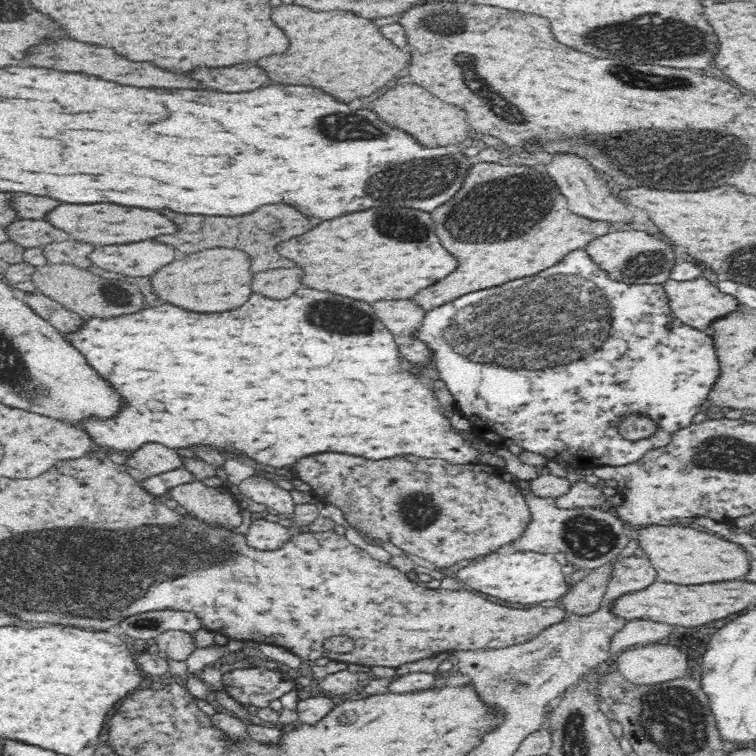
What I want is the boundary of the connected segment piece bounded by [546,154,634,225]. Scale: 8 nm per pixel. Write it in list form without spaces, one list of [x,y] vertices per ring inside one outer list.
[[[568,154],[554,155],[551,163],[547,166],[546,172],[552,177],[559,191],[567,198],[570,211],[576,216],[591,220],[608,223],[621,222],[622,220],[632,224],[634,216],[632,212],[624,206],[622,201],[618,201],[614,196],[614,190],[607,186],[607,182],[602,176],[582,158],[574,158]]]

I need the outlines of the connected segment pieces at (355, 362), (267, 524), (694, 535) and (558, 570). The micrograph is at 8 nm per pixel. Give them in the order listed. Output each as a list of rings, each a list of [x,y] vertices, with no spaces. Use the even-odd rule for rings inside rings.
[[[302,288],[294,292],[288,300],[272,300],[264,298],[260,294],[252,294],[248,302],[236,310],[220,312],[220,314],[190,314],[186,310],[180,310],[170,304],[162,306],[148,306],[134,314],[122,314],[118,318],[90,318],[84,320],[84,324],[76,332],[64,334],[64,338],[86,358],[88,366],[110,386],[116,386],[120,392],[120,414],[118,418],[98,418],[90,416],[84,422],[80,422],[80,428],[94,440],[100,448],[112,448],[118,452],[136,452],[144,444],[160,442],[168,448],[196,448],[196,446],[210,446],[214,450],[224,452],[238,452],[248,458],[252,458],[258,464],[284,468],[296,464],[300,458],[320,454],[320,452],[346,452],[352,456],[362,456],[368,460],[384,460],[404,454],[424,456],[424,458],[446,458],[450,462],[472,463],[478,455],[489,452],[495,445],[490,444],[487,438],[478,439],[479,444],[470,446],[460,438],[454,430],[450,430],[450,422],[442,418],[442,414],[436,408],[436,400],[428,388],[428,382],[412,380],[410,372],[400,368],[398,350],[394,344],[392,334],[384,328],[384,324],[374,316],[372,308],[364,302],[354,302],[350,298],[342,298],[338,294],[318,292],[310,288]]]
[[[266,519],[252,521],[245,542],[254,550],[276,550],[291,538],[289,530]]]
[[[644,524],[638,532],[637,553],[645,556],[660,581],[678,584],[702,584],[734,580],[748,570],[748,558],[742,547],[693,525]]]
[[[496,550],[480,555],[476,560],[458,570],[456,579],[466,588],[484,593],[510,603],[532,605],[544,601],[559,602],[568,593],[570,581],[562,574],[562,564],[556,562],[552,554],[541,554],[533,551],[498,554]]]

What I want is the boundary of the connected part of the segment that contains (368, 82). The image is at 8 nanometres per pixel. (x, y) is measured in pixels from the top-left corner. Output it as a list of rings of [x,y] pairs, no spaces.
[[[278,6],[272,10],[272,20],[276,22],[276,26],[280,26],[284,30],[290,46],[284,54],[260,58],[256,62],[256,66],[262,68],[266,72],[266,76],[276,84],[312,86],[312,88],[318,88],[320,92],[332,96],[336,102],[348,104],[356,98],[366,98],[366,96],[374,94],[376,90],[386,86],[394,78],[394,74],[398,74],[406,66],[406,52],[402,52],[400,48],[386,42],[386,38],[382,38],[382,34],[376,30],[376,26],[370,20],[356,18],[350,12],[314,14],[300,6]]]

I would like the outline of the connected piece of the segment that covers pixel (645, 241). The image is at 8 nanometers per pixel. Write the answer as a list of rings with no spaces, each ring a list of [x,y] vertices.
[[[633,229],[615,231],[595,238],[583,248],[583,251],[602,273],[606,273],[608,279],[627,285],[661,284],[668,280],[674,262],[680,260],[675,257],[677,250],[674,247],[644,231]]]

